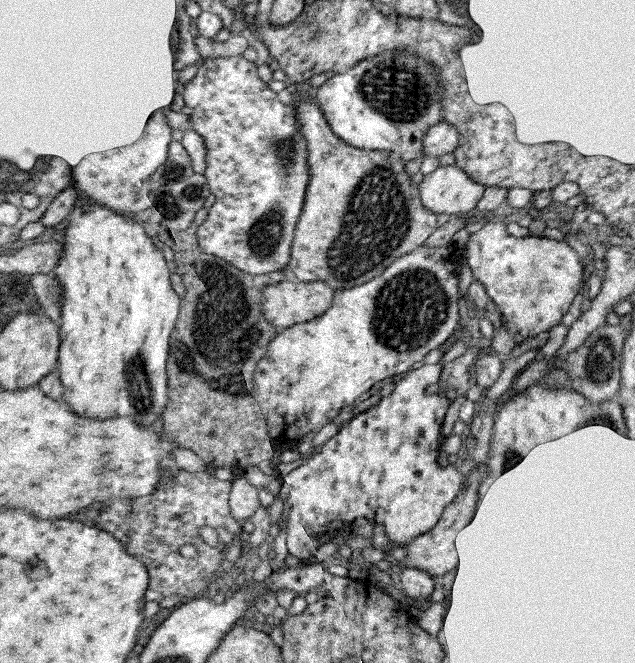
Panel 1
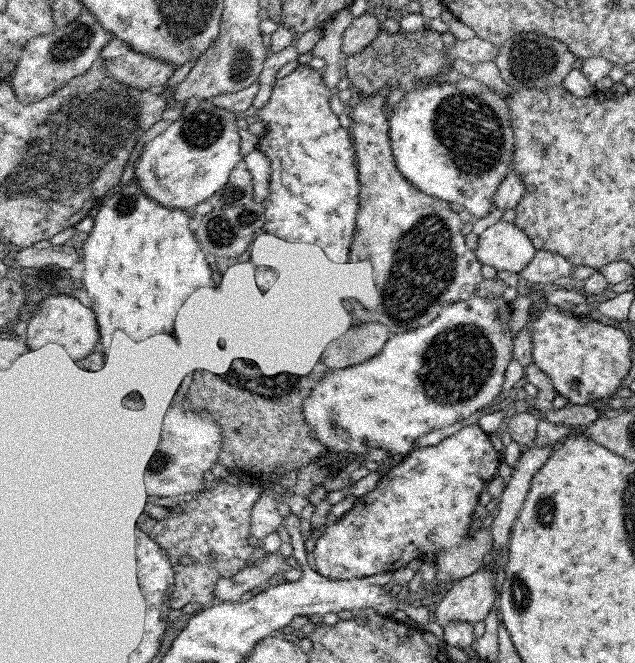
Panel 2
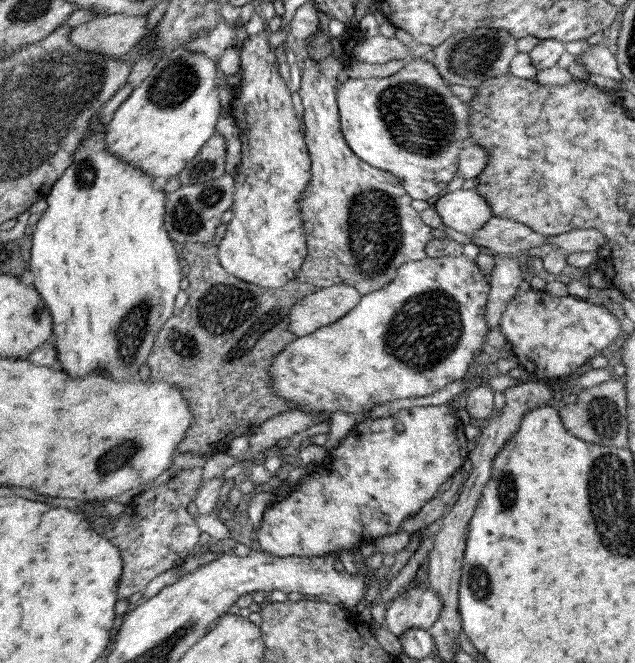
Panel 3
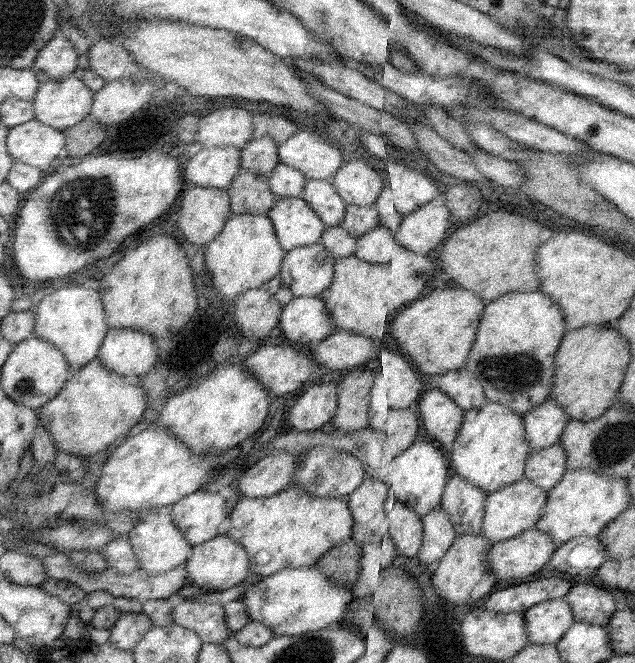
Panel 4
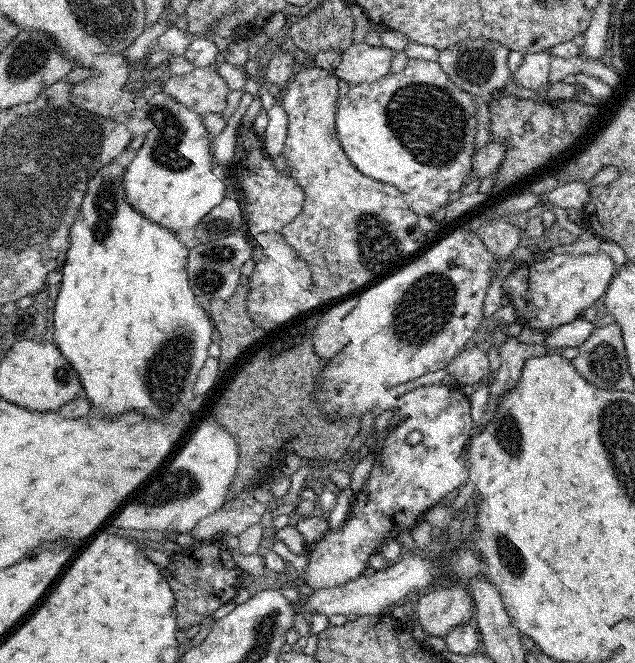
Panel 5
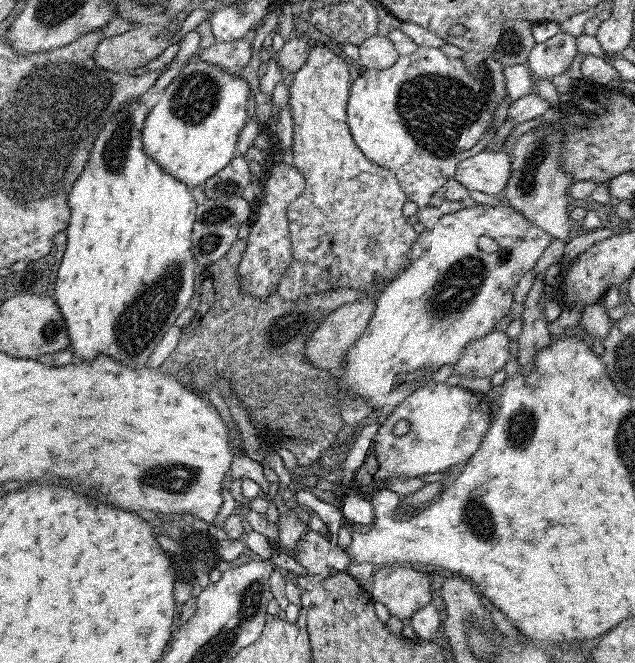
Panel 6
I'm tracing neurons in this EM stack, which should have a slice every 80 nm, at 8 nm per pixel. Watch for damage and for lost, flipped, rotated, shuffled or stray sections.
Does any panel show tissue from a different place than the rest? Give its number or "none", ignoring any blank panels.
4

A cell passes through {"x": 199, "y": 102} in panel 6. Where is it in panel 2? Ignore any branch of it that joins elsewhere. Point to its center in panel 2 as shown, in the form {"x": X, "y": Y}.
{"x": 188, "y": 164}

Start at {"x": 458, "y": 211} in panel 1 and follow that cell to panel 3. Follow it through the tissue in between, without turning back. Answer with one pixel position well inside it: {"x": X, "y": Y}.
{"x": 463, "y": 211}

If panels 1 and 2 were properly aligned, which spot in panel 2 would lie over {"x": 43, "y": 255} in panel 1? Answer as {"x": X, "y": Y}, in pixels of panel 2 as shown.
{"x": 79, "y": 254}

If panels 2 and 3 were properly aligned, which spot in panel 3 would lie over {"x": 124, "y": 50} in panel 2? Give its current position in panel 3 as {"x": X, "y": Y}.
{"x": 75, "y": 24}

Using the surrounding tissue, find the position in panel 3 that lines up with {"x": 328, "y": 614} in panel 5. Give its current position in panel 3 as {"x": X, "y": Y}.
{"x": 286, "y": 586}

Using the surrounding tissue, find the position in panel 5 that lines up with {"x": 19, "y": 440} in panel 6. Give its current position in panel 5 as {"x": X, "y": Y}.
{"x": 51, "y": 489}

